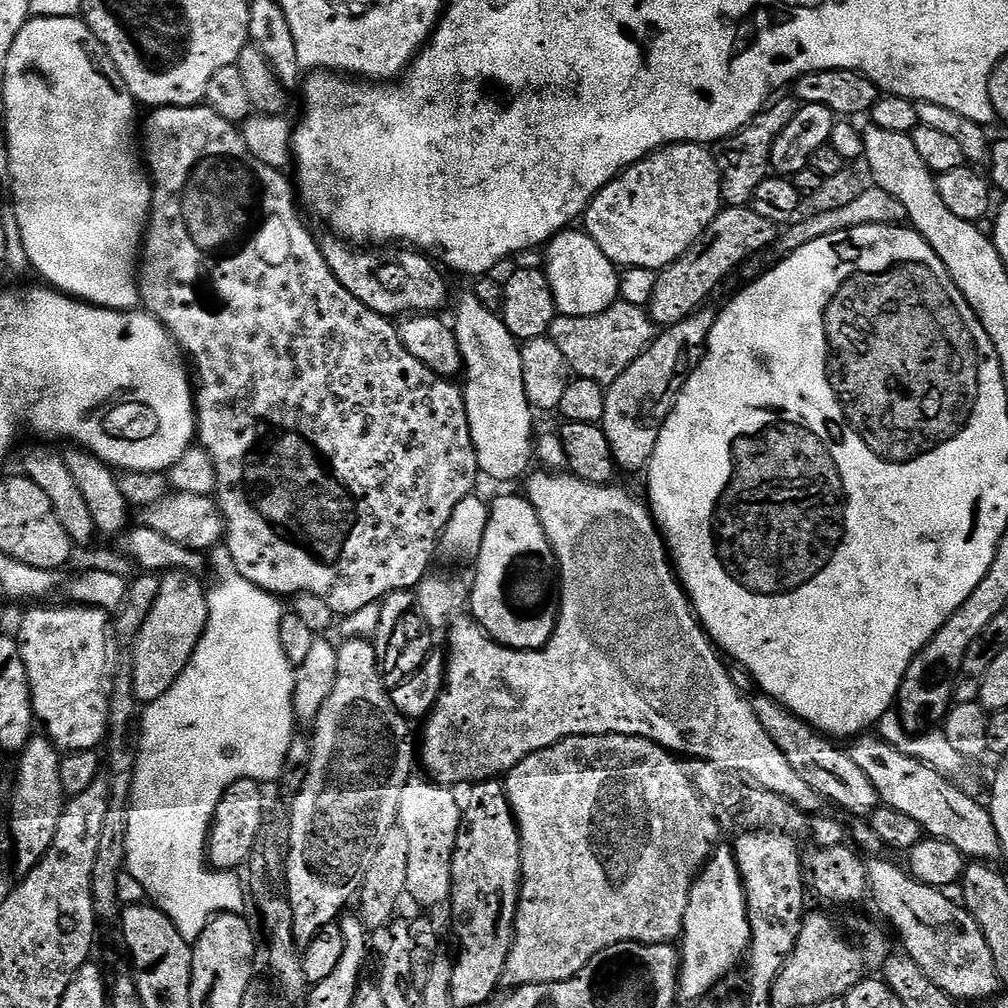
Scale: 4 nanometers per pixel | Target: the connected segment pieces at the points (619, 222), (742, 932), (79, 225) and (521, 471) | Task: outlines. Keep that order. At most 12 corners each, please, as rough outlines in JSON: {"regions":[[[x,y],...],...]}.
{"regions":[[[670,144],[588,203],[621,269],[663,270],[720,212],[702,144]],[[735,851],[692,883],[679,997],[706,995],[751,947]],[[83,19],[8,51],[6,175],[45,285],[141,307],[138,105]],[[474,294],[457,304],[476,465],[523,479],[536,453],[521,345]]]}

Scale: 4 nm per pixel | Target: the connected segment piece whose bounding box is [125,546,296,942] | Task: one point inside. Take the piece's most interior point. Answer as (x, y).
(228, 717)

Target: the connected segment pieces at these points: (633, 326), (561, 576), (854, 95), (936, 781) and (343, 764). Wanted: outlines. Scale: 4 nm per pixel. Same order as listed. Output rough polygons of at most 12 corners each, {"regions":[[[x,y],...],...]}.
{"regions":[[[643,307],[557,315],[550,338],[581,380],[610,386],[657,339]],[[533,471],[544,648],[461,614],[418,760],[503,777],[641,736],[821,796],[716,661],[655,519]],[[850,70],[808,72],[727,141],[727,183],[764,181],[802,105],[871,113],[882,95]],[[876,734],[850,755],[879,803],[972,862],[1001,855],[992,813]],[[371,639],[336,649],[288,832],[309,944],[362,888],[414,775]]]}

